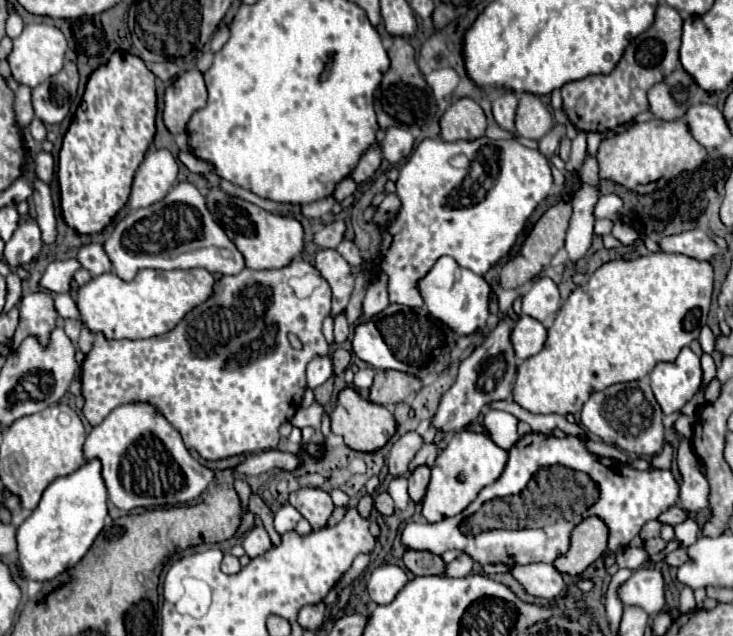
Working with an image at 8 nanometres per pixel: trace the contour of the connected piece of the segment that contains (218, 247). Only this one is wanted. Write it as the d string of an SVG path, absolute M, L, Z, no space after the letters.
M177 183L165 199L125 215L115 223L103 247L113 263L113 271L125 281L131 281L139 269L203 267L213 275L237 275L245 267L243 255L213 219L205 197L191 183Z

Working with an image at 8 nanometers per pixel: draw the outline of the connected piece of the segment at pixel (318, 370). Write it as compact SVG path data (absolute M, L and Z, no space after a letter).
M331 357L313 359L313 363L309 363L309 367L307 367L307 387L309 387L309 389L317 389L317 387L323 385L331 375L333 375Z

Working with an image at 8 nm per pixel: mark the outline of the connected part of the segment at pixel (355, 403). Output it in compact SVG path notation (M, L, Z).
M345 389L339 393L337 407L331 413L331 429L335 435L341 435L351 449L361 453L373 453L383 449L397 433L397 421L387 407L369 403L367 399L361 399L353 389Z

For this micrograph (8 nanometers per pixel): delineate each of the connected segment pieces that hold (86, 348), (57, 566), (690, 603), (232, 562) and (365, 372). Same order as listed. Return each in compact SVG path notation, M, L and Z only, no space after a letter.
M83 327L83 329L81 329L81 337L79 337L79 349L81 349L81 353L83 353L85 357L91 353L93 341L95 341L95 337L93 337L89 331L85 331L85 327Z
M91 459L71 475L55 479L43 493L37 509L17 529L21 573L27 579L49 581L71 569L93 545L105 527L107 487L101 475L101 461Z
M684 586L679 595L679 611L681 613L689 613L689 611L695 610L695 597L693 590L688 587Z
M225 553L221 569L223 569L223 573L227 573L227 575L233 575L233 573L239 573L239 571L241 571L241 565L239 565L239 559L237 559L237 557L233 557L233 555L229 555L229 553Z
M371 367L357 371L357 373L355 373L355 379L353 379L353 387L355 387L355 389L369 389L371 383L373 383L373 375L375 375L375 373L373 373Z

